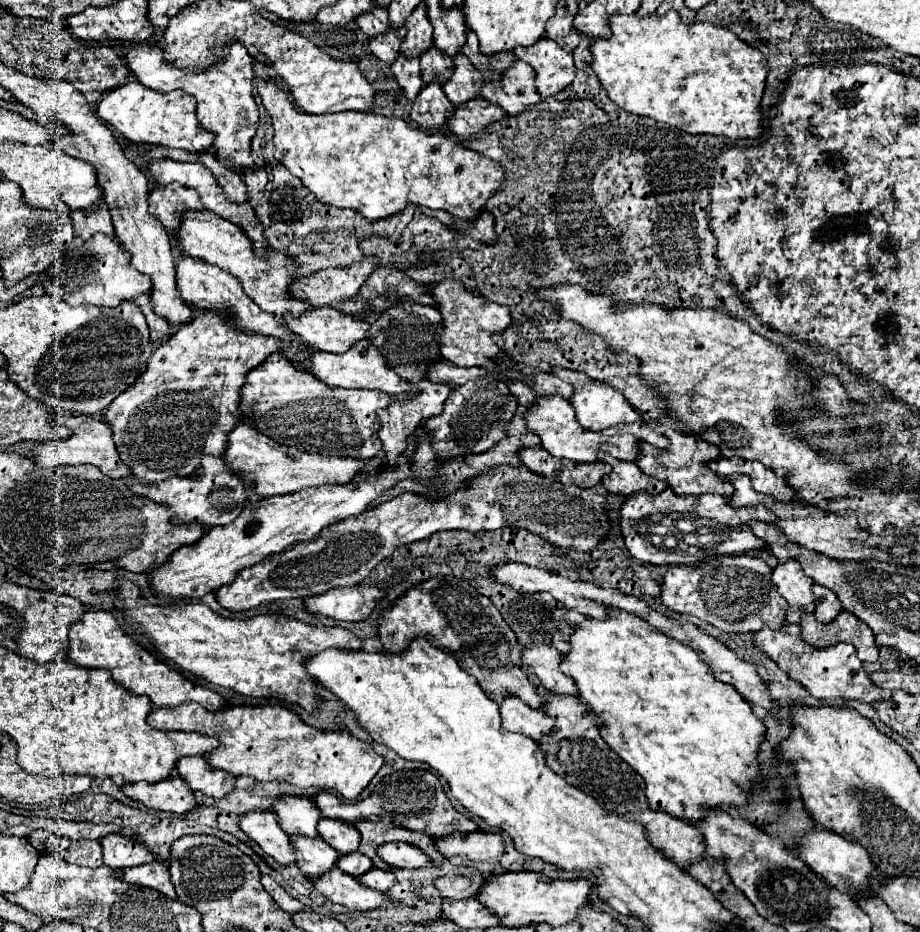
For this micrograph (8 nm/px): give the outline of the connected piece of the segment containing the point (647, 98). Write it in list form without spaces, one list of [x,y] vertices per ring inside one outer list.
[[[673,9],[663,17],[653,13],[647,17],[633,15],[611,15],[611,37],[593,39],[589,47],[593,55],[593,71],[607,91],[609,99],[615,101],[623,111],[633,115],[647,115],[655,121],[667,123],[687,133],[711,133],[725,135],[731,139],[759,137],[761,133],[761,95],[765,87],[767,59],[763,53],[741,41],[735,33],[725,27],[711,23],[685,25],[679,13]]]

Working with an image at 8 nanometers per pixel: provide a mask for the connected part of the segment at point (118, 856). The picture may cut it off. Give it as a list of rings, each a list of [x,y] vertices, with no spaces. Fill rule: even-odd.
[[[109,833],[101,839],[103,845],[103,861],[113,869],[137,867],[155,861],[155,857],[135,839],[123,837],[121,833]]]

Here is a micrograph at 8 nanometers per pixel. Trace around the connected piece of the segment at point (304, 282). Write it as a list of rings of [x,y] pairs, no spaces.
[[[363,257],[361,263],[317,271],[297,279],[289,293],[297,299],[307,299],[315,307],[337,307],[341,301],[357,295],[359,285],[373,273],[377,261]]]

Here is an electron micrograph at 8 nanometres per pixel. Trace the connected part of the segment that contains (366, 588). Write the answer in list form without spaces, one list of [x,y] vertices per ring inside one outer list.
[[[355,585],[345,589],[331,589],[321,595],[307,597],[307,611],[327,615],[339,621],[361,621],[365,619],[377,601],[383,597],[375,585]]]

